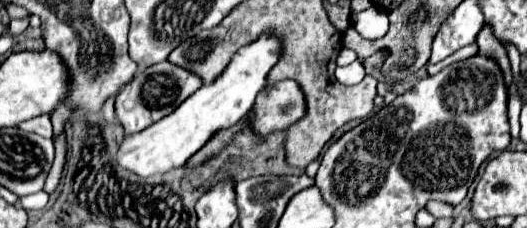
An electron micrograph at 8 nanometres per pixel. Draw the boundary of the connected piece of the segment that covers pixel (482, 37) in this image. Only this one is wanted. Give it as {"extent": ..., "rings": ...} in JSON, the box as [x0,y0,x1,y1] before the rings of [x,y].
{"extent":[476,24,511,86],"rings":[[[484,24],[481,32],[477,35],[476,41],[479,47],[479,54],[499,60],[499,64],[503,66],[503,70],[505,70],[505,74],[507,74],[507,86],[509,86],[509,84],[511,84],[509,58],[507,58],[507,54],[503,52],[503,46],[501,46],[499,41],[493,36],[491,27],[488,24]]]}

